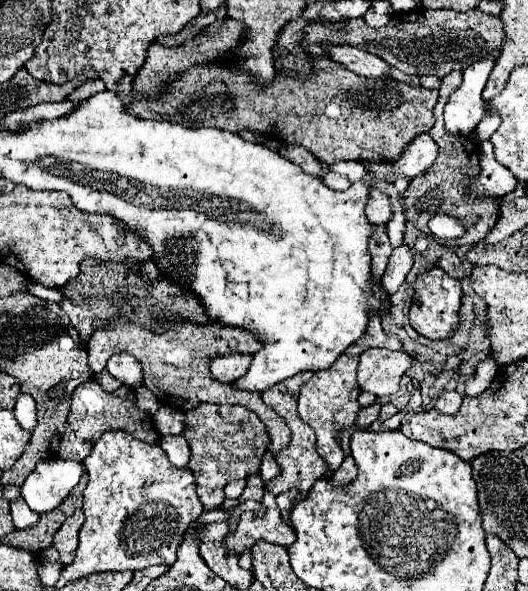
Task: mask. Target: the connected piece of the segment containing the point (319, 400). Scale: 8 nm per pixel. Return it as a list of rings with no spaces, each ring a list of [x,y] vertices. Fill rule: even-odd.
[[[369,313],[369,323],[367,323],[367,329],[365,329],[363,337],[357,339],[353,345],[349,345],[349,349],[345,349],[345,353],[341,353],[341,357],[329,369],[317,371],[313,375],[313,379],[301,387],[299,415],[317,433],[317,453],[321,455],[321,459],[327,463],[327,467],[331,471],[335,471],[341,465],[341,459],[345,457],[345,453],[341,449],[341,433],[351,429],[357,423],[357,415],[361,411],[359,403],[357,403],[357,395],[361,393],[361,389],[359,389],[357,379],[355,379],[357,357],[365,349],[373,349],[373,347],[385,347],[385,349],[399,351],[401,341],[383,331],[379,315]]]

